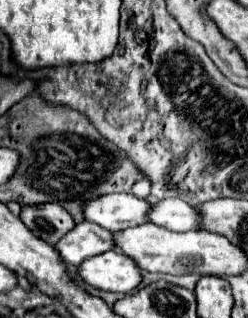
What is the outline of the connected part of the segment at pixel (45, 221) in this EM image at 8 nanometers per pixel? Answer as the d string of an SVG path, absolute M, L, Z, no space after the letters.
M54 202L44 206L22 206L20 218L38 238L48 244L58 242L66 230L74 228L72 216L64 210L64 206L58 206Z

